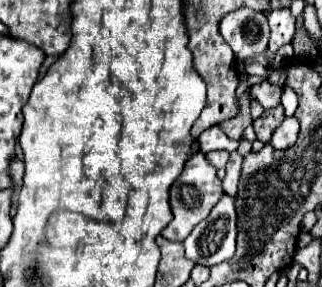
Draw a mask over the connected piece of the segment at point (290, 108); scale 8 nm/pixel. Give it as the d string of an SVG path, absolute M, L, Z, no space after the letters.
M284 86L282 89L281 105L287 117L294 115L298 106L297 94L288 86Z

